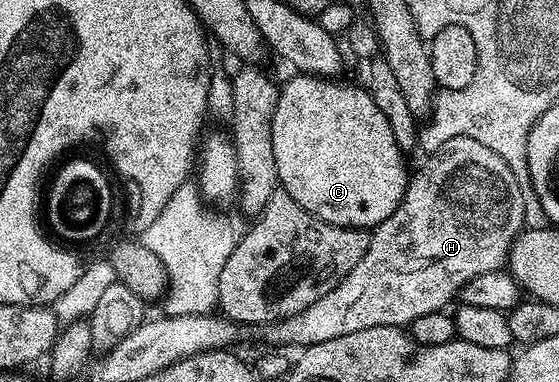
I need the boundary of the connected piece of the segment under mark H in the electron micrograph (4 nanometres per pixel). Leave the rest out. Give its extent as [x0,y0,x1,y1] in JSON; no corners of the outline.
[266,136,527,350]

